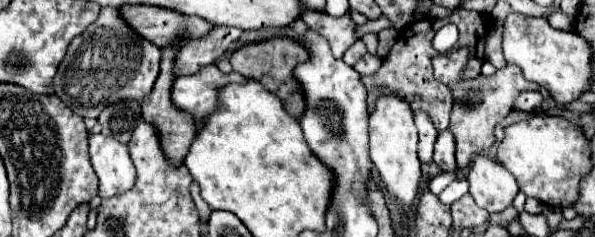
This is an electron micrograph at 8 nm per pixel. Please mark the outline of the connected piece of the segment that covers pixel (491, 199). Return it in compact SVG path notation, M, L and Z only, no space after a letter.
M484 156L474 158L468 174L468 184L476 204L488 212L506 210L518 194L516 178L504 170L504 166Z

